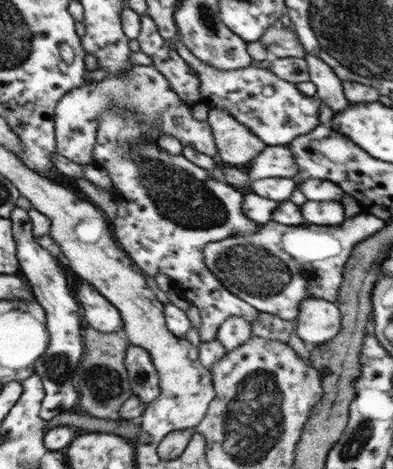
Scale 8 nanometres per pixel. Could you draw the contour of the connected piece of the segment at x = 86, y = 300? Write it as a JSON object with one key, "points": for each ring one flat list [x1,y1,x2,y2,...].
{"points":[[84,280,76,286,76,298,82,308,82,320,85,326,95,327,104,333,118,332,123,329,123,320,119,310]]}

